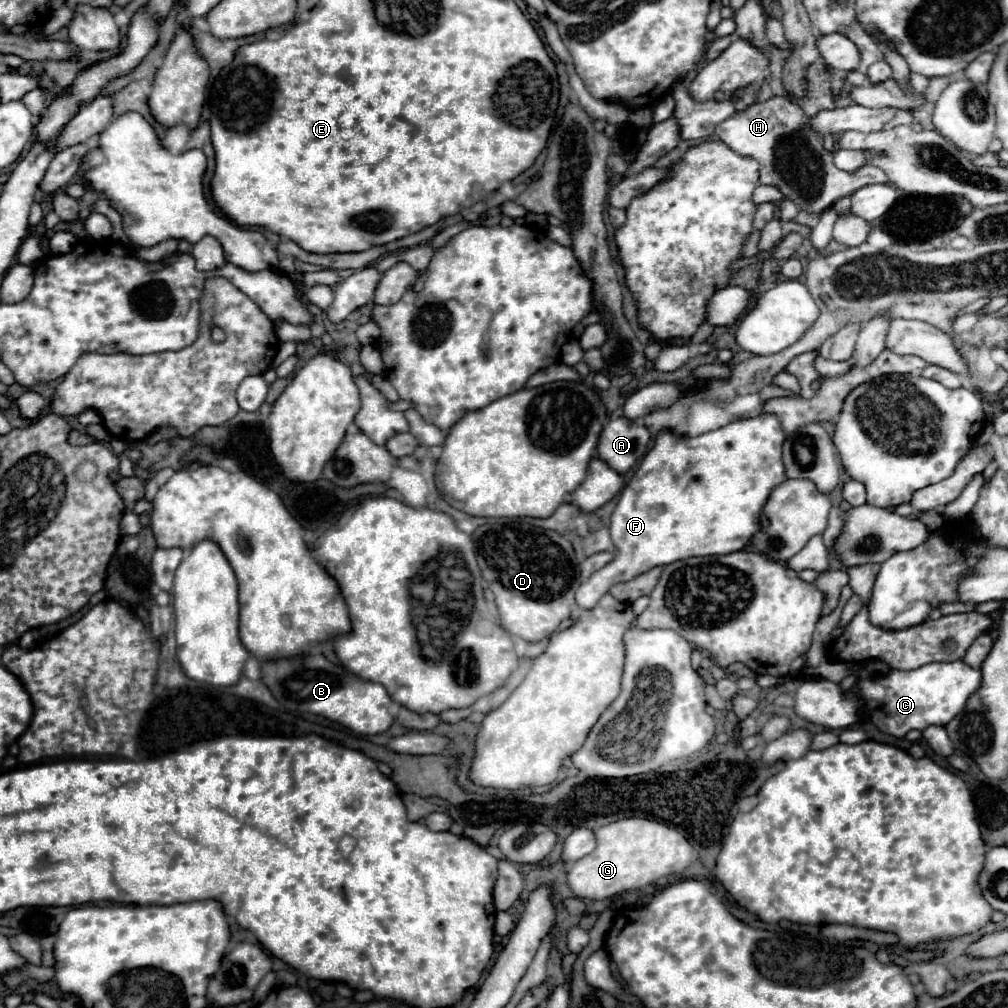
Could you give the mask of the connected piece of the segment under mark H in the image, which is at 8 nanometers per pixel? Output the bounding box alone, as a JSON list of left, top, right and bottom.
[714,97,890,213]

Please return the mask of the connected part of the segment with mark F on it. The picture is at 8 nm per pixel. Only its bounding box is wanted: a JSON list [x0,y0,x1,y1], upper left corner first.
[576,415,786,609]

